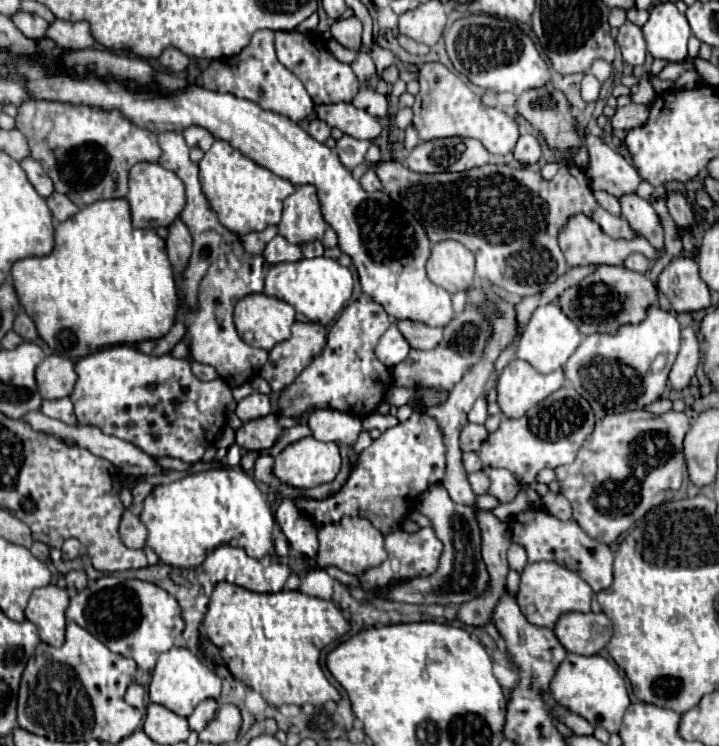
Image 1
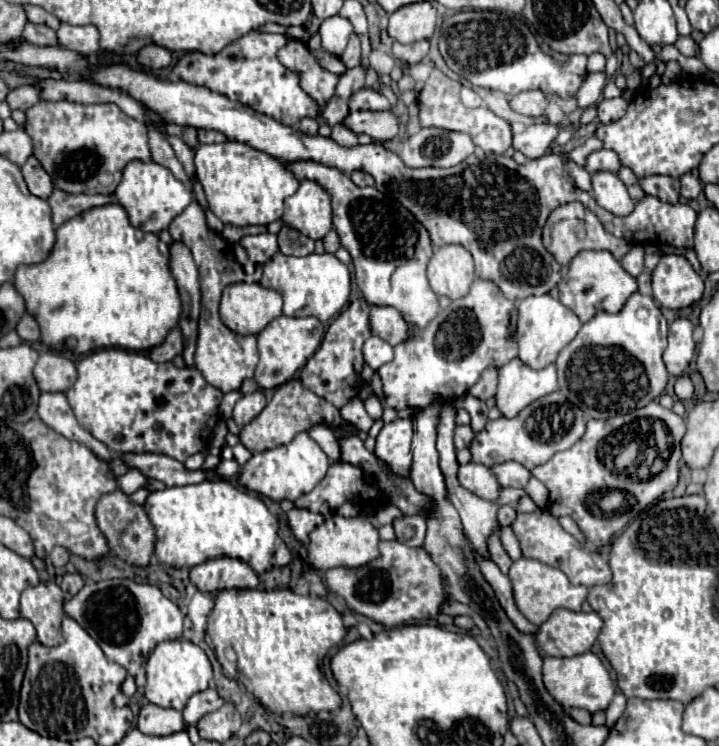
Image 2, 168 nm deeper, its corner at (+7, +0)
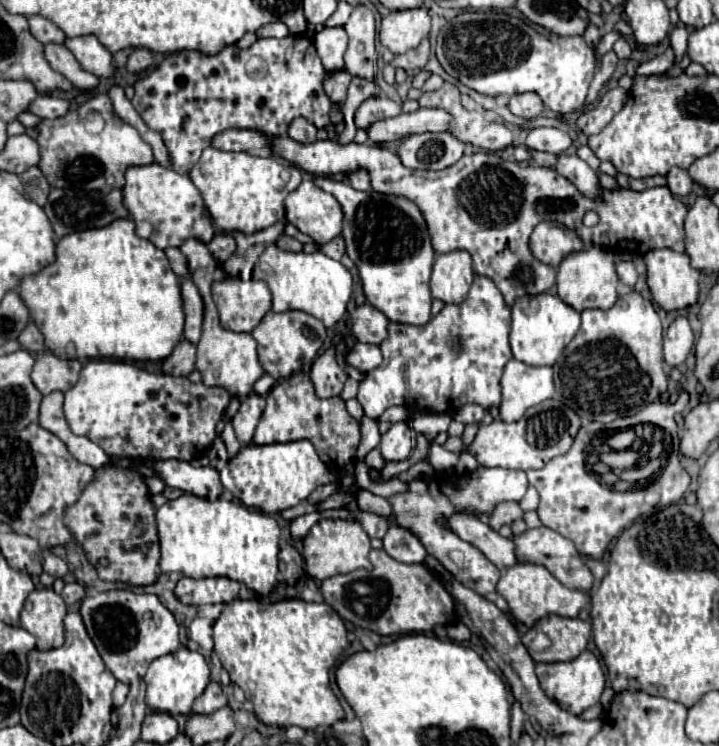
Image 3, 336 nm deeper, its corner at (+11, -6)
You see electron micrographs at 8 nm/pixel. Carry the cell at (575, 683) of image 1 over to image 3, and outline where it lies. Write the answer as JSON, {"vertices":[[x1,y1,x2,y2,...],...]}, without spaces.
{"vertices":[[584,650,578,658,570,662,554,662,554,664,536,664,536,676,540,680,542,690,550,700,554,700,562,710,572,714,582,714,586,708,596,706,600,694,604,690,604,672,596,656]]}

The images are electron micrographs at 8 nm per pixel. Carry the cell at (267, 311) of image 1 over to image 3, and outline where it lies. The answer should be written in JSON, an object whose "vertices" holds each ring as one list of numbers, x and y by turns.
{"vertices":[[226,278,212,284,212,296,220,314,220,326,232,332,252,332,272,308,272,294,266,282,242,282,238,278]]}

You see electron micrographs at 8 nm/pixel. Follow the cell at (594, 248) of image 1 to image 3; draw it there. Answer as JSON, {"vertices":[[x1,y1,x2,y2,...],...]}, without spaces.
{"vertices":[[540,222,530,238,532,254,548,264,558,266,568,254,584,250,586,244,578,236,578,232,570,232,570,228,556,224,556,222]]}

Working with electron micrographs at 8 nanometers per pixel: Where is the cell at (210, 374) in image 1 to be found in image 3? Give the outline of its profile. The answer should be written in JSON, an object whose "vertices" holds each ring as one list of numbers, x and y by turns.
{"vertices":[[180,278,180,288,182,288,182,300,184,300,184,314,186,314,186,322,184,322,184,338,192,344,198,344,200,340,200,328,202,328,202,298,200,292,196,288,196,284,192,282,192,278]]}

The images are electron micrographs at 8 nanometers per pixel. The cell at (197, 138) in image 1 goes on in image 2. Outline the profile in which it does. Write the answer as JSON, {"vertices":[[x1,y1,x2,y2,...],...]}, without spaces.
{"vertices":[[200,130,198,140,200,144,214,144,214,142,228,142,230,138,226,138,222,132,216,132,216,130]]}

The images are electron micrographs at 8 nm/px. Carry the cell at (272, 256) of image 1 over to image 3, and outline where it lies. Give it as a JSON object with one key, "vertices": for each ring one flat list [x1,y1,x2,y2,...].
{"vertices":[[216,234,214,240,208,244,208,250,218,262,226,262,236,252,236,242,228,234]]}

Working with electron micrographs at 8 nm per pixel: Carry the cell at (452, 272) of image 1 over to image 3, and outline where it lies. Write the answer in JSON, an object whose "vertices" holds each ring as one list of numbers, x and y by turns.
{"vertices":[[464,250,438,254,432,266,430,290,432,296,444,304,460,304,468,296,474,280,472,258]]}

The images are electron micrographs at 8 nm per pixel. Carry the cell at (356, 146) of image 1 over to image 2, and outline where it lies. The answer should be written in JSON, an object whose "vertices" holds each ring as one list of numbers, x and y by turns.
{"vertices":[[336,124,332,128,332,136,330,136,334,142,338,142,340,146,356,146,358,144,358,138,356,134,346,126,346,124]]}

